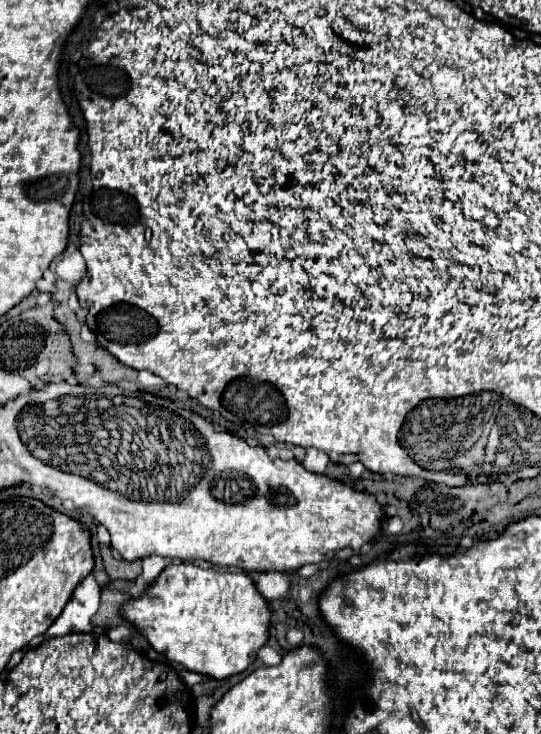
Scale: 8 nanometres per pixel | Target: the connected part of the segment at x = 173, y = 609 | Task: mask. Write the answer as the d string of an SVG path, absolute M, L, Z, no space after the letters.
M194 563L168 565L140 597L124 603L122 613L130 623L138 627L142 635L146 635L146 639L158 653L166 653L168 661L180 663L186 669L198 673L206 673L214 679L238 675L256 661L258 651L268 643L272 615L268 601L256 589L256 583L248 573L204 569Z

